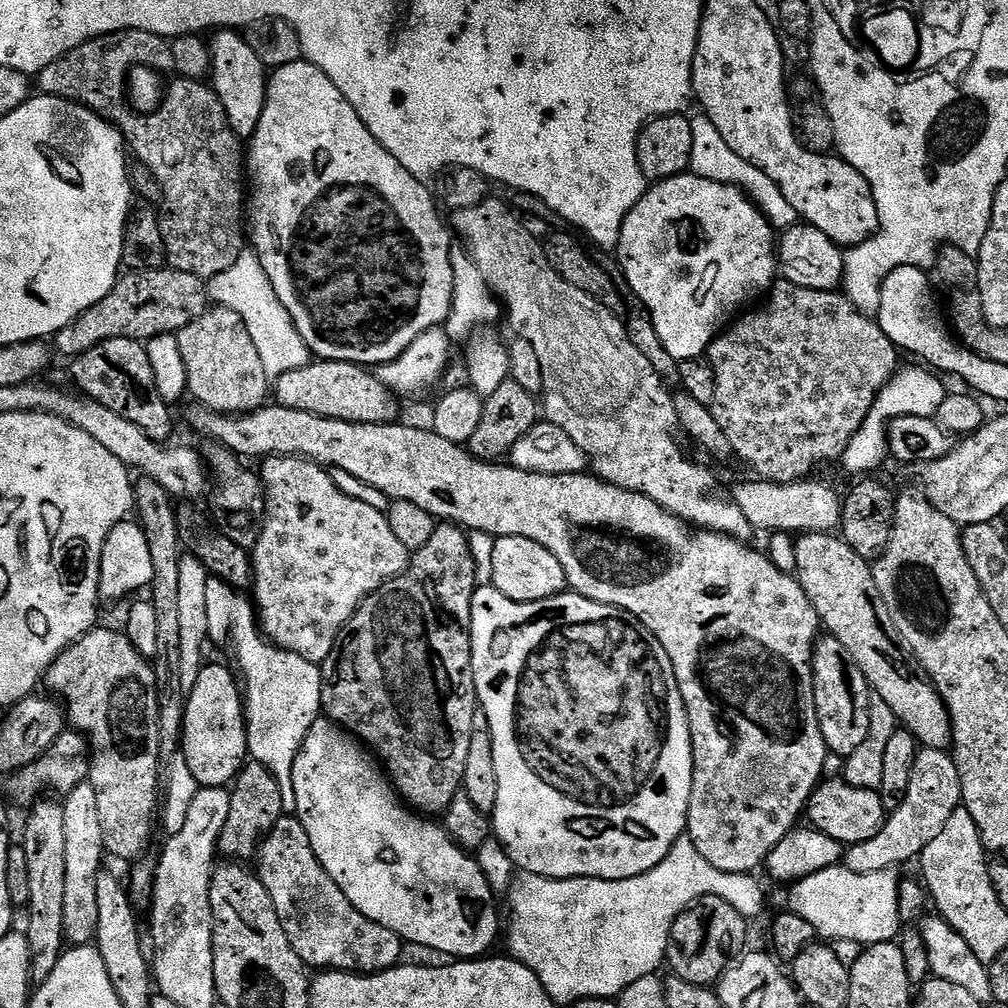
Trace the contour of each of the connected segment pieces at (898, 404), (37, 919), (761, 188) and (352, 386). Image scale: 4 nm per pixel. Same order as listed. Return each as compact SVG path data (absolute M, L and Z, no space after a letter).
M924 366L916 368L901 367L896 375L889 380L888 384L876 396L870 414L866 422L850 438L850 446L846 446L842 467L852 475L852 478L864 478L876 471L884 464L884 459L889 459L888 450L888 426L894 418L903 416L930 416L935 417L938 406L942 406L946 395L945 381L935 371Z
M41 798L31 805L28 816L28 825L24 828L22 846L26 850L26 870L30 874L30 902L26 906L30 918L28 931L28 949L32 959L32 979L42 982L58 966L60 955L66 950L64 923L62 922L62 905L66 895L66 825L62 822L64 805L56 798Z
M693 115L690 122L693 131L690 170L693 175L706 178L708 181L722 182L724 185L734 185L752 200L764 217L771 222L775 231L783 232L787 228L792 228L799 221L797 210L791 206L786 196L778 189L777 183L764 171L759 170L752 163L746 162L738 154L734 154L708 116Z
M316 360L305 368L276 378L274 400L281 408L302 410L322 418L334 418L352 424L391 423L397 419L399 403L397 395L377 380L367 367L333 360Z

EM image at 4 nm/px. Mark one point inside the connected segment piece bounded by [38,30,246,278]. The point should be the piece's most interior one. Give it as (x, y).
(188, 145)

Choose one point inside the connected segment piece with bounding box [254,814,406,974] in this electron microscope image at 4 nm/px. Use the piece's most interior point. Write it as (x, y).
(328, 932)

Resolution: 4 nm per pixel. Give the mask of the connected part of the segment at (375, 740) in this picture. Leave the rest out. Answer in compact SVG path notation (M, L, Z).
M437 523L434 534L430 534L430 542L426 542L426 546L411 553L408 569L398 574L393 580L387 580L378 590L374 590L374 594L370 594L360 603L358 610L350 618L350 622L346 622L346 626L340 631L334 650L330 650L330 654L324 659L320 669L320 707L323 715L333 720L339 728L352 733L361 744L371 749L375 759L379 761L388 779L391 780L399 799L420 814L442 814L450 806L450 802L454 802L456 795L462 791L466 774L466 758L470 751L470 734L474 730L474 718L478 711L474 670L472 669L472 599L477 587L469 533L454 524Z

